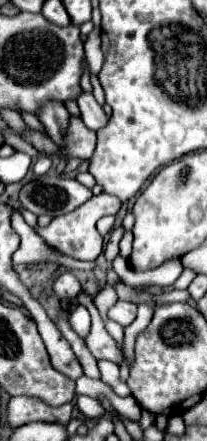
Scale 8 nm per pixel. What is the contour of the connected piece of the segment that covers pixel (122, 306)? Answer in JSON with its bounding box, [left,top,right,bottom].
[108,300,136,328]

